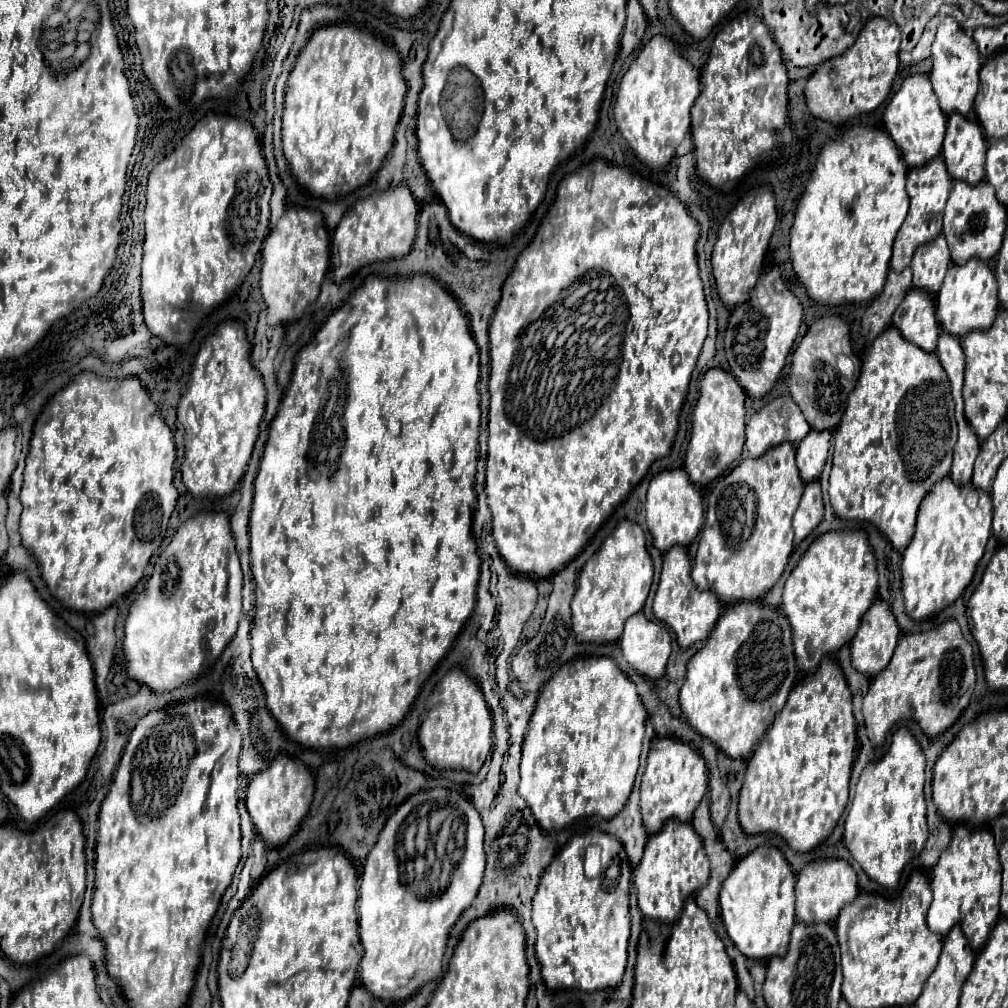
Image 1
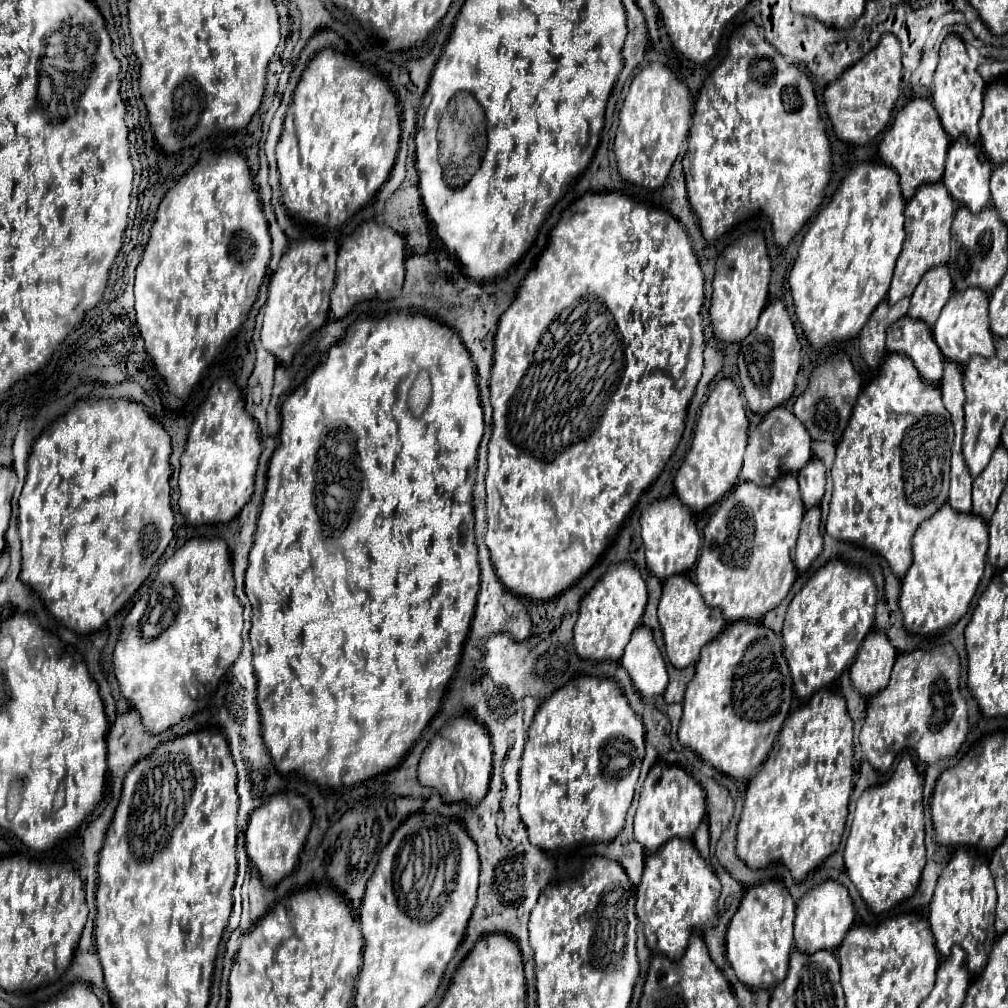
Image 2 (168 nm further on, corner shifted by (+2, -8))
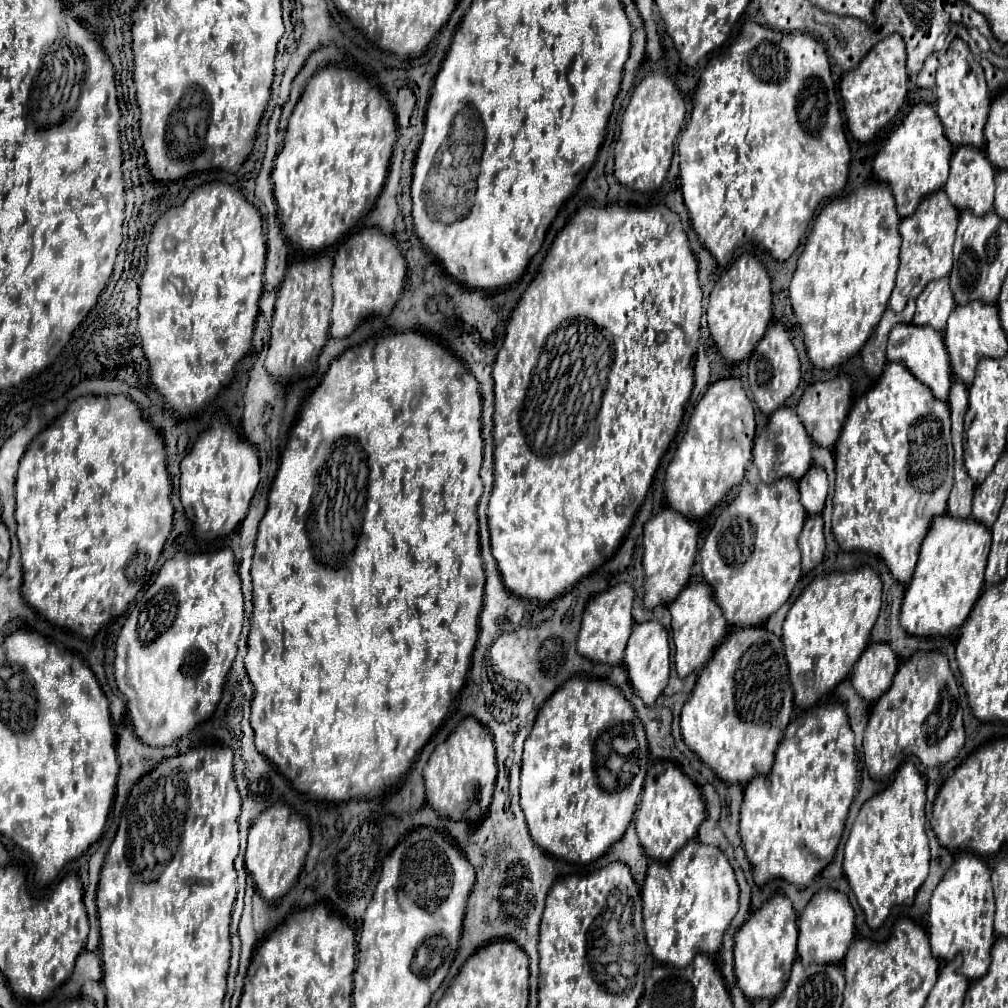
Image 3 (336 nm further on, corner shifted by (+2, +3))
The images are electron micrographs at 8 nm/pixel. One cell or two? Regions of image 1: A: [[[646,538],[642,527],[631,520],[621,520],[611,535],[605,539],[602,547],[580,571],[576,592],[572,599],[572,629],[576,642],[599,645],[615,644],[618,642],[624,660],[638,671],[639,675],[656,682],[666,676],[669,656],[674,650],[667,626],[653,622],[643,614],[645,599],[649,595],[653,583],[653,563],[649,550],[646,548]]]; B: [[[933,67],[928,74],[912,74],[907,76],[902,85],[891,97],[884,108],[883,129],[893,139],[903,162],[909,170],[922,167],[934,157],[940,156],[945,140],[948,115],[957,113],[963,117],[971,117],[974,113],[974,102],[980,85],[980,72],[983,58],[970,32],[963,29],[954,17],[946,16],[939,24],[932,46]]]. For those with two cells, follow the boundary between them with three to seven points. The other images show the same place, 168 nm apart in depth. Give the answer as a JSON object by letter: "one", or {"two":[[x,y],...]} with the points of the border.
{"A":{"two":[[641,612],[635,612],[625,622],[618,641]]},"B":{"two":[[928,74],[927,76],[936,95],[937,102],[947,115]]}}

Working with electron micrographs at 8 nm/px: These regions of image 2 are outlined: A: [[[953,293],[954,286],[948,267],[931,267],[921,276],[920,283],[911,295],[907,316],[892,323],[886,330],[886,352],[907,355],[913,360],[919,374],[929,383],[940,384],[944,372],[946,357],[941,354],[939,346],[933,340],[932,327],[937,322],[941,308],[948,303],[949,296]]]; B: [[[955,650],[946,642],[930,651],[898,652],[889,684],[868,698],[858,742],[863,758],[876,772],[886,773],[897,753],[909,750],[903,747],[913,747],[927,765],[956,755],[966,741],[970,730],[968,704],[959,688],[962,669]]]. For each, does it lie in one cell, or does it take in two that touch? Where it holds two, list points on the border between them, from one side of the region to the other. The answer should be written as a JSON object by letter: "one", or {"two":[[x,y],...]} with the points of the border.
{"A":{"two":[[907,316],[919,318],[931,328]]},"B":"one"}

